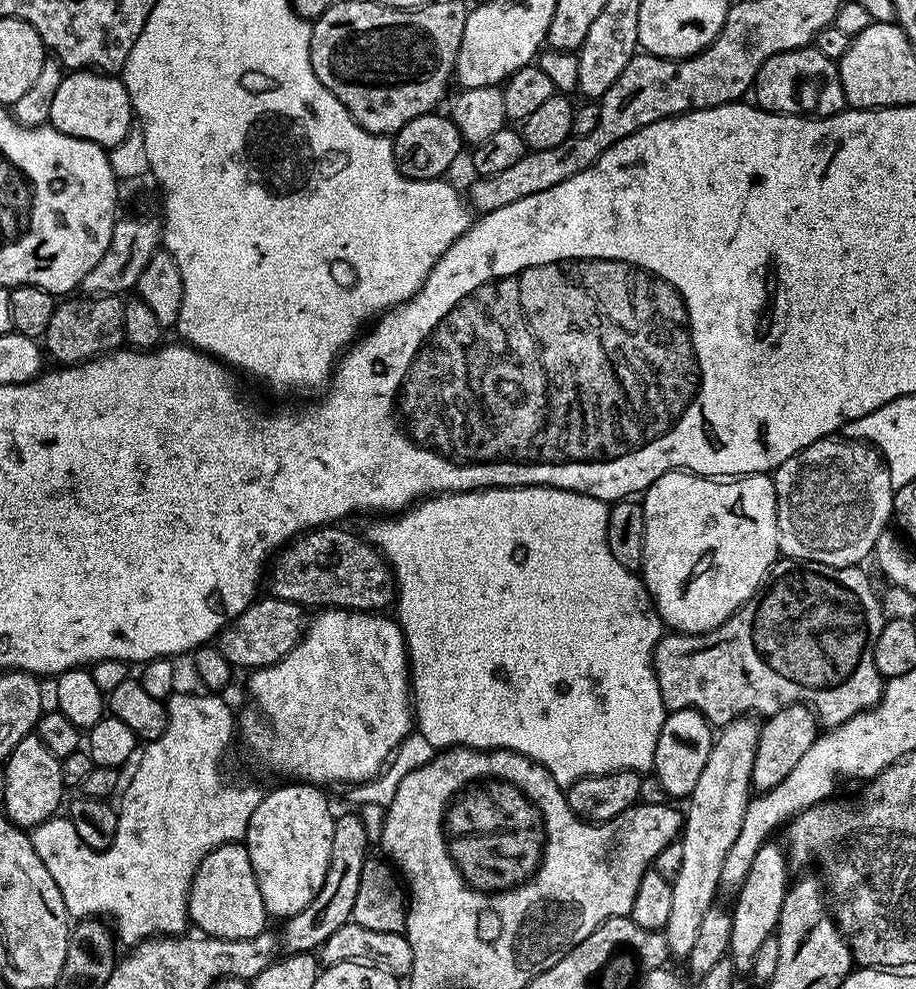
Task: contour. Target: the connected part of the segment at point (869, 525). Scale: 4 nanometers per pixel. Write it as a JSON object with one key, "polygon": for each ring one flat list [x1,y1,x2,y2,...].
{"polygon":[[817,438,813,444,808,444,801,452,793,452,790,458,786,458,774,470,772,484,776,488,776,521,778,522,778,546,780,556,790,560,803,560,810,564,825,564,835,568,850,568,859,565,872,552,872,547,880,540,884,527,893,519,892,497,894,489,890,482,888,465,884,463,883,456,875,448,864,442,857,442,847,438]]}

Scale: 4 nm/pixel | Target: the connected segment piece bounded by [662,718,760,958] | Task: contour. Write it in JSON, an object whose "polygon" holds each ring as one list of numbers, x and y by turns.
{"polygon":[[741,718,723,725,712,741,710,758,706,758,706,766,698,778,698,786,694,786,691,796,687,797,688,812,686,808,686,815,682,820,682,870,678,870,678,878,671,881,672,909,670,918,662,929,671,955,687,958,696,941,698,929,702,927,702,917,712,904,717,903,716,892,721,891,722,862,726,862,726,854,730,854,730,846,734,846,738,830,742,830,742,818,746,814,750,793,753,791,752,771,759,737,760,724,755,719]]}

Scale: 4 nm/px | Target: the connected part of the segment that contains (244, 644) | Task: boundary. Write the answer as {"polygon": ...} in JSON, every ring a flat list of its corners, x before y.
{"polygon":[[275,598,260,599,253,599,248,608,238,614,238,618,234,618,218,632,218,647,221,654,238,664,240,660,241,666,248,668,247,670,268,668,274,662,286,658,286,654,294,650,294,646,304,635,306,627,305,609,301,605]]}

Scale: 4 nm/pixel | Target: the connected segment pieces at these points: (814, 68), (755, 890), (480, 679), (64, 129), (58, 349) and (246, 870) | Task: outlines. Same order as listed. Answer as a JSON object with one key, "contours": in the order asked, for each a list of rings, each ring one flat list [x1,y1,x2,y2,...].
{"contours":[[[809,46,790,50,782,54,774,54,758,70,754,85,755,103,763,108,765,112,780,112,783,116,836,116,845,111,846,101,842,82,840,81,840,70,837,61,820,53,819,47]],[[775,842,763,844,757,856,754,857,754,862,750,862,750,874,746,874,742,886,735,893,736,905,731,905,730,908,732,929,728,956,732,965,736,967,737,973,751,973,754,958,762,942,766,942,766,938,770,938,775,933,776,925,780,923,782,902,790,887,790,879,788,880,790,860,785,849,781,848]],[[481,486,474,492,449,492,436,494,431,498,425,498,415,506,407,509,397,520,384,520,381,524,373,526,366,532,367,539,375,544,384,554,385,560,392,568,392,575,396,581,396,599,394,601,395,619,400,625,404,635,404,644,408,647,408,662,410,665,410,695,414,705,414,724,418,731,425,736,435,750,447,750,449,748,478,748,491,750,504,748,508,752,517,752,526,758,530,758,548,771,562,786,578,782,587,776,605,776,611,772,639,772,647,773,648,768,654,765,654,750,658,746,658,734,662,730,662,722,666,715,666,702,658,690,658,678,656,669,652,666,652,654,656,651,656,643,665,635,666,625,660,619,655,604,652,603,652,595,648,593,648,587,643,579,633,569,614,562,614,554,610,554,608,545,608,510,609,505,603,500,594,498,587,492,571,492,559,486]],[[72,70,63,77,55,91,47,123,62,134,89,140,105,149,114,147,134,123,132,103,123,79,95,70]],[[93,295,91,298,81,298,82,300,72,300,76,298,64,298,57,303,54,314,50,317,50,326,46,326,46,334,42,337,43,347,46,349,47,355,57,360,57,365,71,366,74,364,82,364,85,362,95,361,97,356,102,356,110,352,115,352,125,343,124,338,124,305,125,301,119,295]],[[243,843,223,844,218,846,198,866,188,891,188,919,193,925,201,928,203,935,218,940,241,940,254,938,265,931,266,913,262,894,258,890,258,882,254,878,254,866,250,862,250,854]]]}

